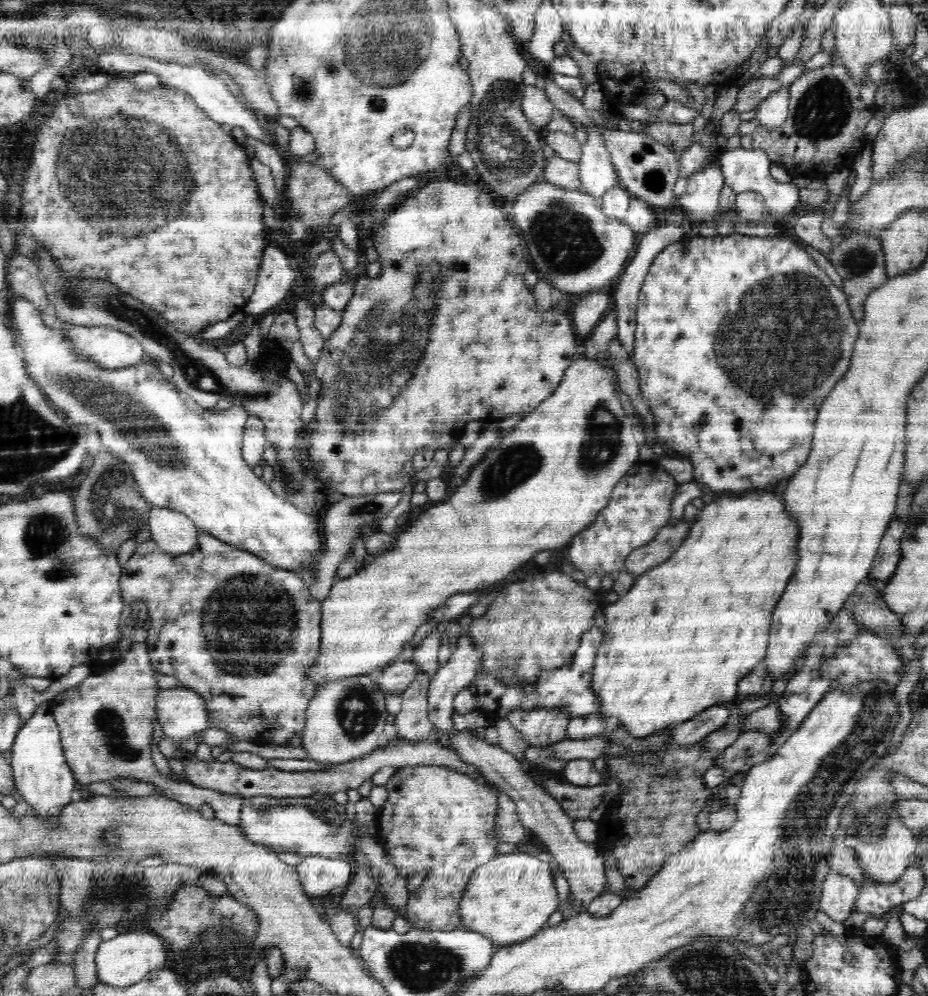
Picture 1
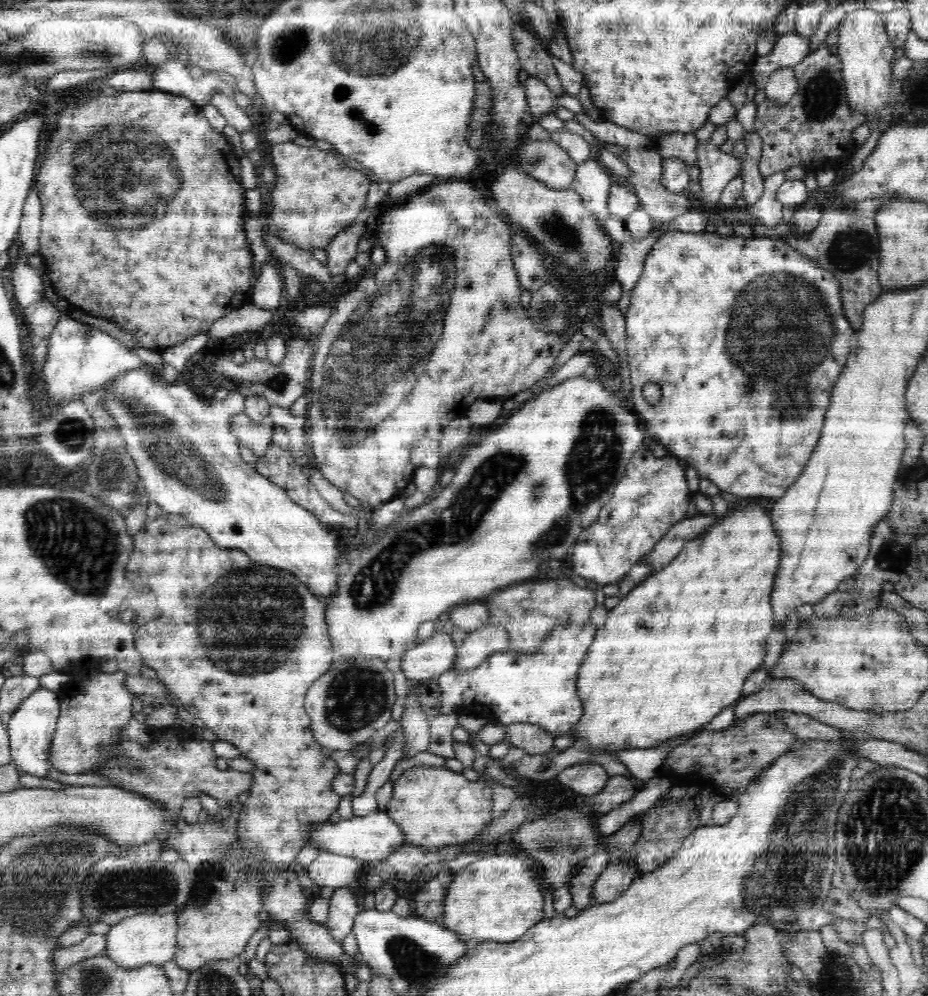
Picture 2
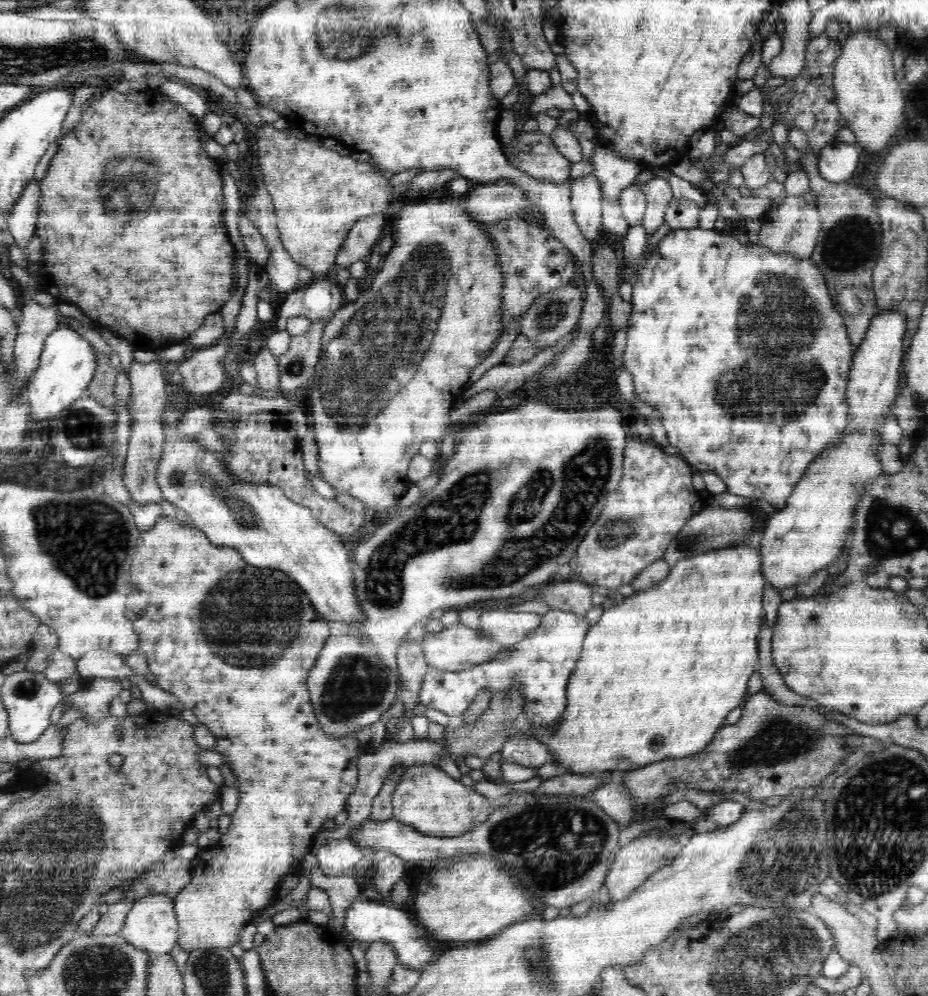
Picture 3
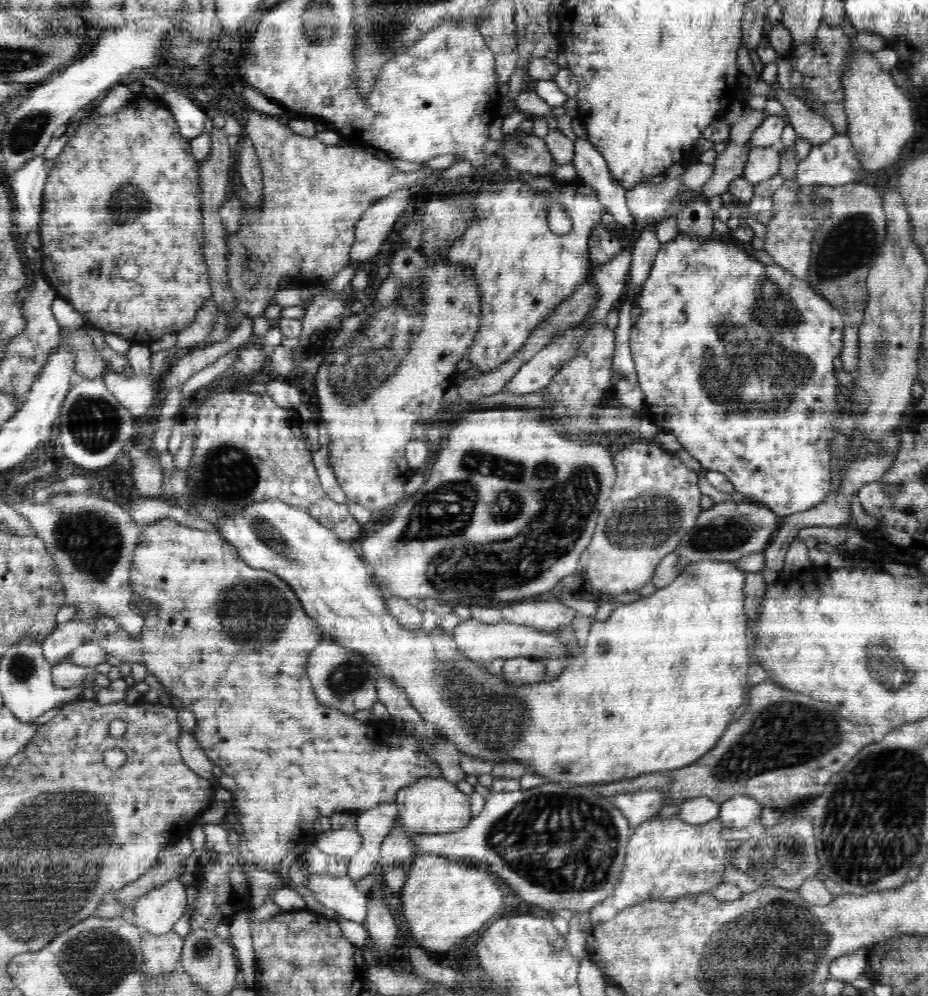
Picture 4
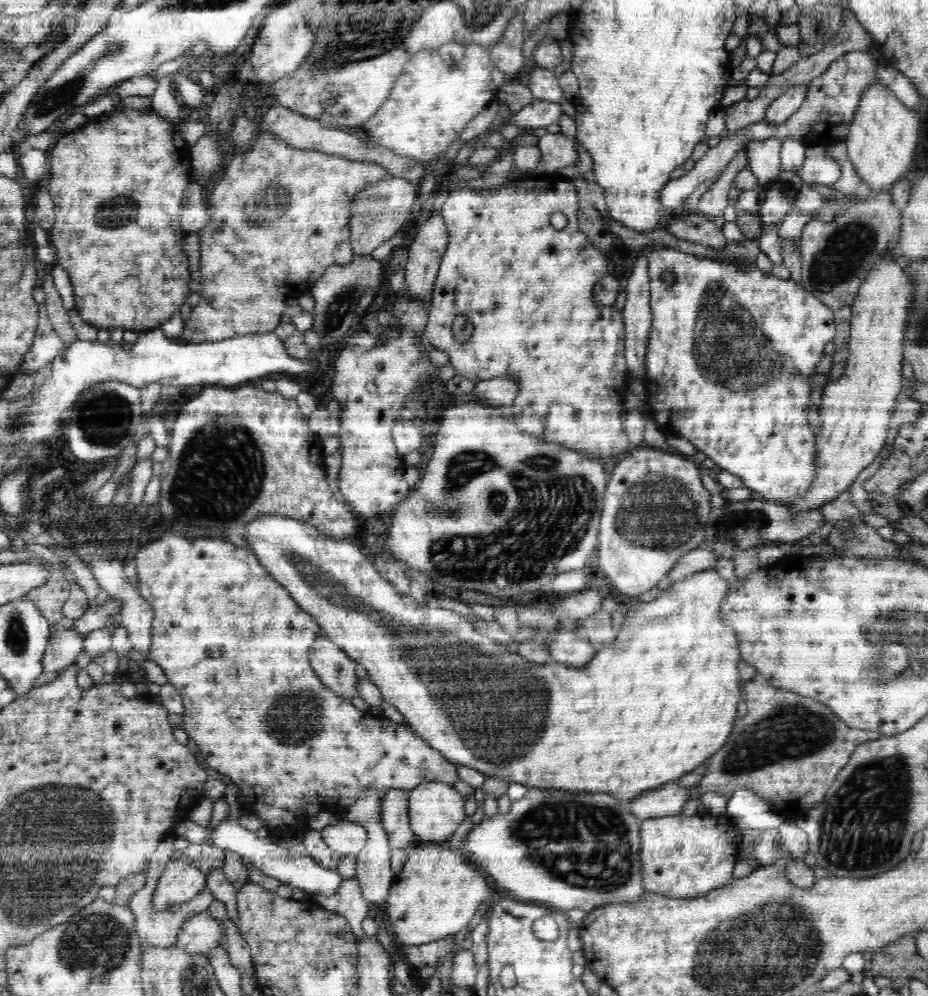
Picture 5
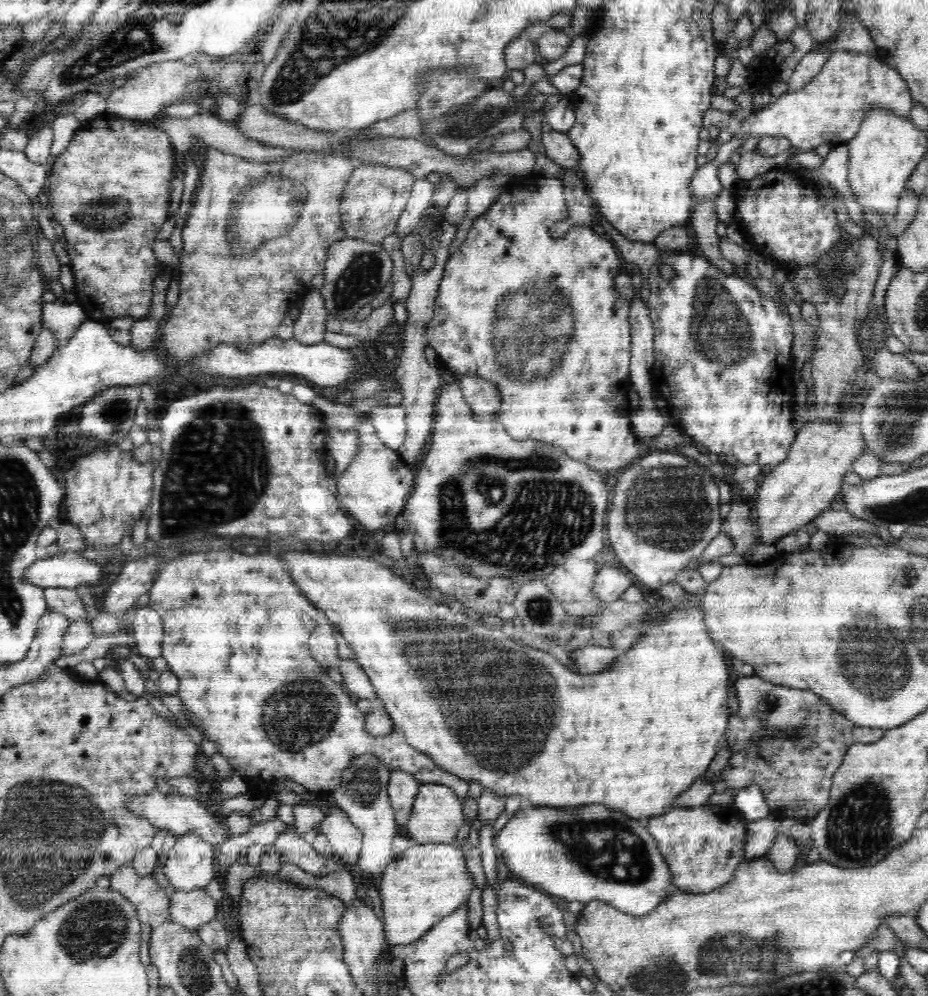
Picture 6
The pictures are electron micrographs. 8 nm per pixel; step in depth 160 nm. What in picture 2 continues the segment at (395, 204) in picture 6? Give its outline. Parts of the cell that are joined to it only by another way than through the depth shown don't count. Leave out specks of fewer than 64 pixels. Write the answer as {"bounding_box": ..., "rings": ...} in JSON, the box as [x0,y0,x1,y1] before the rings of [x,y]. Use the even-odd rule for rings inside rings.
{"bounding_box":[325,219,365,276],"rings":[[[363,219],[354,221],[350,227],[340,231],[325,248],[326,266],[332,276],[342,275],[358,254],[358,241],[364,237],[365,222]]]}

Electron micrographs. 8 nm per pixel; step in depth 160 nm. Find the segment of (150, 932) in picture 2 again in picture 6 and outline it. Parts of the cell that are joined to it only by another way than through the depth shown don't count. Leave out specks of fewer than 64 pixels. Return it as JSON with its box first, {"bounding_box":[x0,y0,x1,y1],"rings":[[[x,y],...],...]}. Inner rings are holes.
{"bounding_box":[163,832,217,892],"rings":[[[193,832],[178,835],[175,845],[166,855],[163,872],[175,890],[192,892],[196,888],[205,888],[217,874],[214,872],[214,845],[208,844]]]}

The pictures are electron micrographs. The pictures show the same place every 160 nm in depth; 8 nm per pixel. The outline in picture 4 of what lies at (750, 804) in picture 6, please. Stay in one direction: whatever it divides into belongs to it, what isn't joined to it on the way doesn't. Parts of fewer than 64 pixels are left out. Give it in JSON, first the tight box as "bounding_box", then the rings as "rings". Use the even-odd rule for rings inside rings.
{"bounding_box":[718,795,763,829],"rings":[[[736,795],[721,803],[718,819],[726,828],[743,829],[760,820],[763,808],[751,796]]]}

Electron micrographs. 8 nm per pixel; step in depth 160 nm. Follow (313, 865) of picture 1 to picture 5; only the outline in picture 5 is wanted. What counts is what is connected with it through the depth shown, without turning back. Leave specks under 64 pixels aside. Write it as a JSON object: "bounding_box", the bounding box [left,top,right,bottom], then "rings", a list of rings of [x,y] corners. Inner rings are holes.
{"bounding_box":[320,818,366,855],"rings":[[[343,818],[338,824],[324,827],[320,831],[328,848],[344,855],[357,855],[366,842],[366,829],[362,825]]]}

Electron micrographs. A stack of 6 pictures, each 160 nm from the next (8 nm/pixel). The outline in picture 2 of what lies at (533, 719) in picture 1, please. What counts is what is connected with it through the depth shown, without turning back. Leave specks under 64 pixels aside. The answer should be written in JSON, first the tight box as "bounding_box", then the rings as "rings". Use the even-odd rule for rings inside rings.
{"bounding_box":[507,723,555,754],"rings":[[[528,723],[507,725],[508,744],[530,754],[544,754],[554,749],[555,737],[544,730],[543,726]]]}

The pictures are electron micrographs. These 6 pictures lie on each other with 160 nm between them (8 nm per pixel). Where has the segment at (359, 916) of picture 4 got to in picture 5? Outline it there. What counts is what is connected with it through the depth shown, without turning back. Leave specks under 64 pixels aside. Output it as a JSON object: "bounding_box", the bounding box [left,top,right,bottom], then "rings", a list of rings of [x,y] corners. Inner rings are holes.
{"bounding_box":[180,818,345,896],"rings":[[[184,818],[181,826],[180,833],[192,844],[211,844],[212,846],[226,849],[234,854],[238,854],[245,863],[251,863],[256,869],[268,876],[272,876],[282,883],[288,883],[292,887],[301,888],[311,896],[319,894],[320,896],[332,896],[338,892],[342,880],[345,878],[338,873],[323,866],[320,866],[310,856],[306,854],[299,854],[290,852],[289,849],[285,849],[277,844],[276,841],[271,840],[270,843],[264,843],[254,832],[241,827],[238,824],[238,820],[235,818],[226,818],[218,824],[218,826],[200,827],[193,820]]]}

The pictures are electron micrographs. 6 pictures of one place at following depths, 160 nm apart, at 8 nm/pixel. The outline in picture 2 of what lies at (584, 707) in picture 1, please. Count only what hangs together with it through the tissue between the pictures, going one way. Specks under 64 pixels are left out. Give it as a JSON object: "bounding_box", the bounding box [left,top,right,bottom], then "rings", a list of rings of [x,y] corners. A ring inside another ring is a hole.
{"bounding_box":[427,623,596,738],"rings":[[[569,623],[556,626],[544,644],[534,654],[522,654],[514,650],[496,652],[478,668],[466,672],[448,670],[433,679],[440,685],[440,708],[427,708],[428,718],[437,712],[467,714],[486,718],[488,722],[528,723],[543,726],[555,738],[568,735],[580,722],[584,705],[576,689],[578,670],[586,658],[588,646],[596,636],[592,623]]]}

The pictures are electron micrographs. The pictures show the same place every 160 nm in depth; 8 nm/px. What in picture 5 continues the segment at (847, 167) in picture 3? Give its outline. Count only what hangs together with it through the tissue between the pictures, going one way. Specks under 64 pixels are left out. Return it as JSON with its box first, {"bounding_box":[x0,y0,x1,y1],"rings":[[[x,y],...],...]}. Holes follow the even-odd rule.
{"bounding_box":[797,145,842,185],"rings":[[[814,145],[805,147],[805,159],[797,170],[803,182],[812,184],[833,185],[840,180],[842,168],[840,164],[826,155],[826,146]]]}

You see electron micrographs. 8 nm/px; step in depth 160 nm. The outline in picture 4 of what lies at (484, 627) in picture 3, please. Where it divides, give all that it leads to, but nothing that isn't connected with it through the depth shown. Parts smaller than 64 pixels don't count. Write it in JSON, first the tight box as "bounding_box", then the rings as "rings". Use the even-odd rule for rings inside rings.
{"bounding_box":[500,600,575,631],"rings":[[[558,600],[546,602],[522,602],[500,608],[504,622],[531,626],[536,630],[556,631],[570,625],[575,612]]]}

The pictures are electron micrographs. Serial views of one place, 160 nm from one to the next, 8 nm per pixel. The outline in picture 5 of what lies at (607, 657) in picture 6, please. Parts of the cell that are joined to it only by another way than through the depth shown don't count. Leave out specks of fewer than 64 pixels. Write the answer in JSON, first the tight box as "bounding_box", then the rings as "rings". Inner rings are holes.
{"bounding_box":[547,630,597,668],"rings":[[[552,630],[547,638],[547,646],[549,656],[554,661],[576,668],[587,663],[597,651],[589,640],[580,635],[573,635],[570,632],[552,633]]]}

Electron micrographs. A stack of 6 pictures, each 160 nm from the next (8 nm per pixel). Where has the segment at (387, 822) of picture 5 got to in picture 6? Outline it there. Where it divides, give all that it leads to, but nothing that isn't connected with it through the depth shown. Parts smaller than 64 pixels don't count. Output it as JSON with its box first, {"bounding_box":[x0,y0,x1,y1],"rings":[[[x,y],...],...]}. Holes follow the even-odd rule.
{"bounding_box":[387,770,421,832],"rings":[[[392,770],[390,773],[387,791],[395,814],[395,823],[401,832],[408,822],[420,785],[421,783],[408,772]]]}

